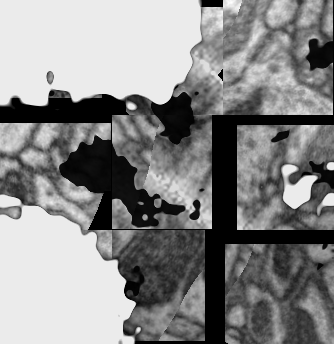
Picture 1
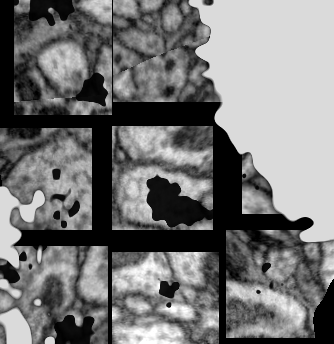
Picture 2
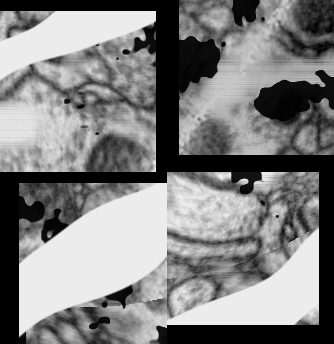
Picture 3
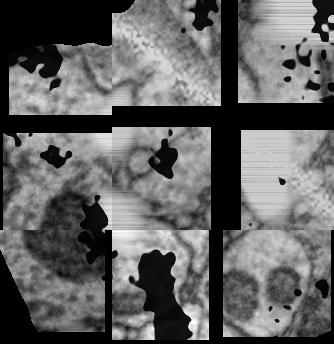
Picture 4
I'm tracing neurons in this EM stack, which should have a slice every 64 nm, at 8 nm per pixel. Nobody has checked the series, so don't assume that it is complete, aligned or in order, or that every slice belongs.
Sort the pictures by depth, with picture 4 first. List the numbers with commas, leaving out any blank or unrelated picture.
4, 3, 2, 1

